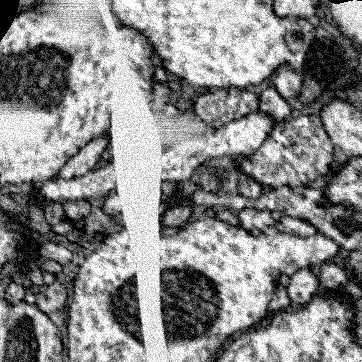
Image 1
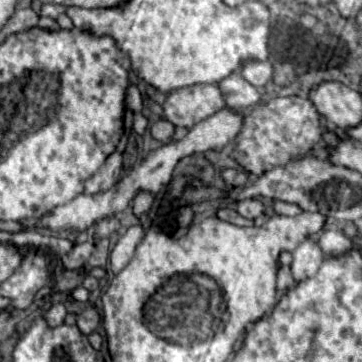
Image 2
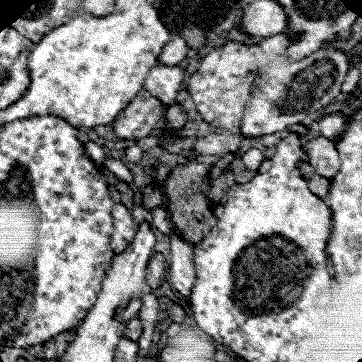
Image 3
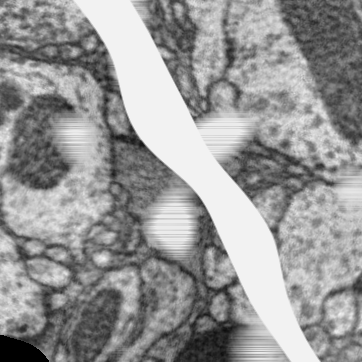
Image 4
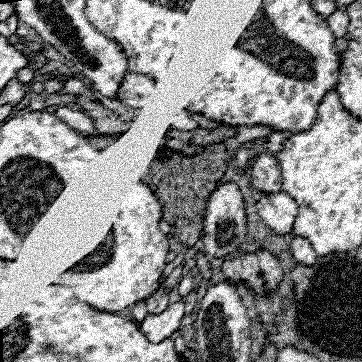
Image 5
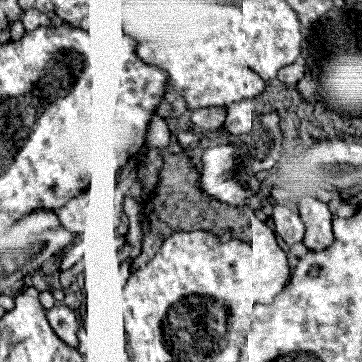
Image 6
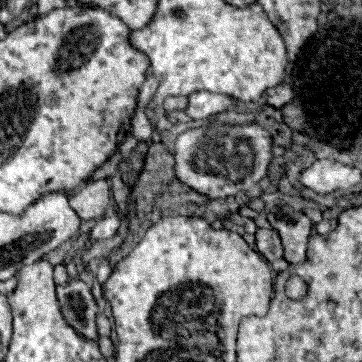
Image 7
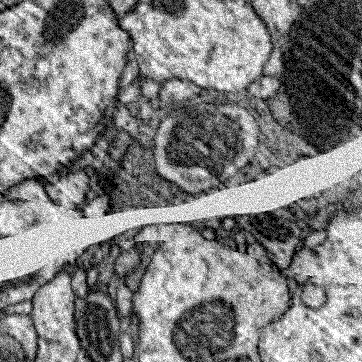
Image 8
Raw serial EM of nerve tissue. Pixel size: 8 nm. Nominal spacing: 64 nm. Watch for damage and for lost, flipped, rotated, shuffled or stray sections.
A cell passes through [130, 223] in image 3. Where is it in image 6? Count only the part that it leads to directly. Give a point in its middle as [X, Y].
[80, 216]

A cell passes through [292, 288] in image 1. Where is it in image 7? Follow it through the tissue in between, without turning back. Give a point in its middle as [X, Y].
[294, 227]

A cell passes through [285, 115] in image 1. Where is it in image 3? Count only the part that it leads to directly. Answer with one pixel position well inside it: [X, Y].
[164, 81]

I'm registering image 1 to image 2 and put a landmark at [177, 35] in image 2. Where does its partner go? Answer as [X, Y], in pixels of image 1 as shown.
[222, 35]

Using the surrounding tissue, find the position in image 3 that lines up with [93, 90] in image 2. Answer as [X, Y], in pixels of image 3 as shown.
[55, 170]

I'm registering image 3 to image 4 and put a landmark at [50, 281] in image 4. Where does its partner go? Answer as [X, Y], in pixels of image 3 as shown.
[323, 146]

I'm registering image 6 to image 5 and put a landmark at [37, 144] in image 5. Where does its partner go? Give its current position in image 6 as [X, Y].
[149, 307]

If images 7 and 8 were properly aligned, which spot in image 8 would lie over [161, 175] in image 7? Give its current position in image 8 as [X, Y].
[144, 167]

